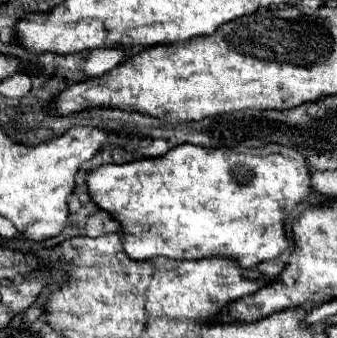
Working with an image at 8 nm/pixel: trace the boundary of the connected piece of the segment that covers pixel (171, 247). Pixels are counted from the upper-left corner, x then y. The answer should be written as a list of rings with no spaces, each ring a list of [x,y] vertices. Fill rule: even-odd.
[[[186,143],[170,149],[162,157],[96,167],[88,173],[86,185],[94,205],[120,223],[124,235],[122,247],[130,259],[228,257],[238,261],[242,269],[254,269],[262,261],[276,259],[290,249],[290,243],[284,237],[284,219],[310,195],[310,173],[304,157],[288,147],[284,155],[244,155],[226,147],[206,149]]]

